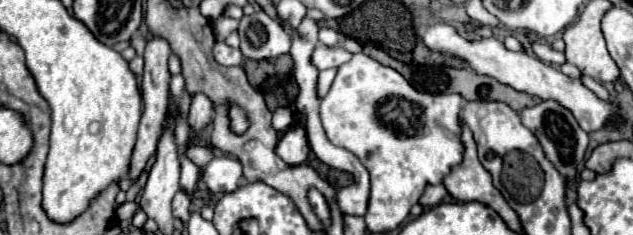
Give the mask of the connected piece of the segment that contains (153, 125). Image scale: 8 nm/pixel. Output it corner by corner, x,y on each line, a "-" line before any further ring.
148,33
146,41
146,51
144,51
144,79
142,79
142,101
144,101
144,111
142,111
142,121
140,121
140,131
138,131
138,141
132,153
132,179
136,181
140,171
144,169
146,161
156,153
156,143
160,139
160,131
164,127
166,111
168,111
168,81
170,81
170,71
168,71
168,57
172,49
168,41
160,35

